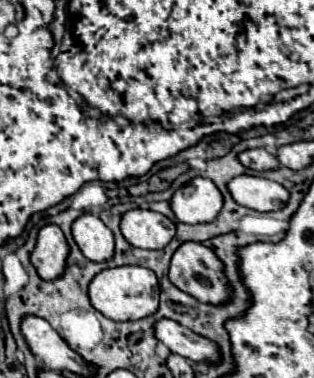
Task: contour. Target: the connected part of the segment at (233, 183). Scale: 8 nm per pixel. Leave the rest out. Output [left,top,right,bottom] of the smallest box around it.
[227,174,289,212]

